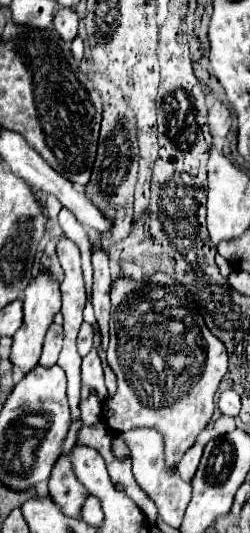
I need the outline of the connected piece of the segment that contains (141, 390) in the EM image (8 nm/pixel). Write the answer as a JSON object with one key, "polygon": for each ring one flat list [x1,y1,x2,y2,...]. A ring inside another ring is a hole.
{"polygon":[[160,272,152,286,136,282,130,276,120,276,110,288,110,344,108,366,118,378,118,390,104,400,102,420,110,431,123,433,132,428,156,428,166,436,166,464,176,466,180,456,196,442,196,436,206,428,214,410,214,392,226,374,228,356,226,346,208,330,186,286,172,276]]}

